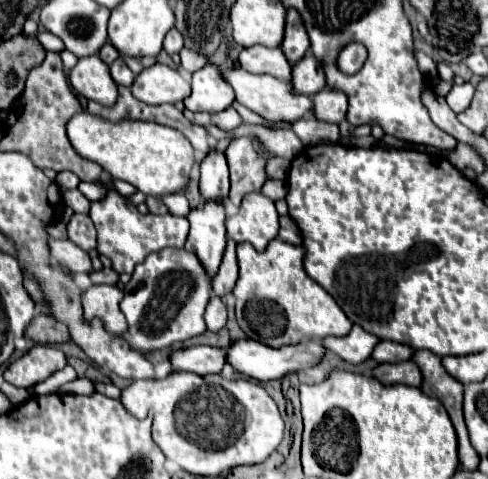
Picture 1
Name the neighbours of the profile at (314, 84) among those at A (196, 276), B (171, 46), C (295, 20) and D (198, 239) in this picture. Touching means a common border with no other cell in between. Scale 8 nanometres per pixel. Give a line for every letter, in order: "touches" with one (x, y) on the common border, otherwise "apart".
A: apart
B: apart
C: touches (301, 57)
D: apart

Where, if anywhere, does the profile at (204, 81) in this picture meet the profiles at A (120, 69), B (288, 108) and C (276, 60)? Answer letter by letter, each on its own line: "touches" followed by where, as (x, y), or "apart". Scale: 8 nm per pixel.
A: apart
B: touches (228, 81)
C: apart

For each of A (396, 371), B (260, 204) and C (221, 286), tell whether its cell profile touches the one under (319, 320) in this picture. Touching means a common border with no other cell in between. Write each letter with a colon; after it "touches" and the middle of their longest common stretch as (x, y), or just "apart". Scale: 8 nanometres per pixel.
A: apart
B: touches (253, 245)
C: touches (237, 266)

